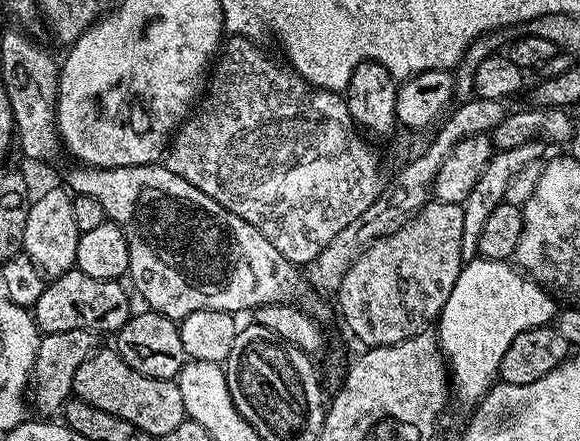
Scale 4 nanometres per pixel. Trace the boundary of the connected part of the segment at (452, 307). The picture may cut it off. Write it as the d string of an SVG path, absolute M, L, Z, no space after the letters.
M479 256L468 261L456 273L449 296L437 317L437 338L449 362L447 366L451 375L452 399L456 400L465 414L473 411L493 386L507 347L511 346L515 338L524 330L546 327L556 319L559 307L553 299L554 295L547 288L527 277L508 261Z

